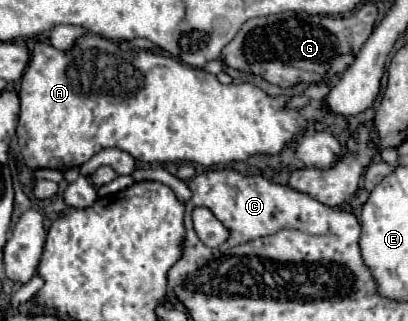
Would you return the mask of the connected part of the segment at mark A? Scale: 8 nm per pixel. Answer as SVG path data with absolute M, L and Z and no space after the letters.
M88 33L88 37L82 37L74 43L74 47L70 51L58 51L52 45L46 43L38 43L34 47L30 65L22 77L22 85L20 85L20 123L16 127L16 137L20 133L20 153L24 157L24 163L28 169L58 169L58 171L68 171L72 167L80 167L82 163L86 163L92 155L96 155L102 149L108 147L116 147L122 149L126 153L130 153L136 161L140 163L164 163L164 161L192 161L192 163L200 163L202 167L224 167L236 161L246 161L252 155L278 155L290 141L300 139L306 133L306 123L308 121L324 121L322 115L322 99L312 99L308 101L304 107L300 109L286 109L286 103L290 101L290 97L286 95L268 95L264 93L260 87L252 85L252 83L230 83L224 85L216 79L216 75L204 73L202 69L194 69L190 65L182 65L176 59L168 57L168 55L158 55L152 51L122 51L118 47L116 41L104 39L100 35Z

